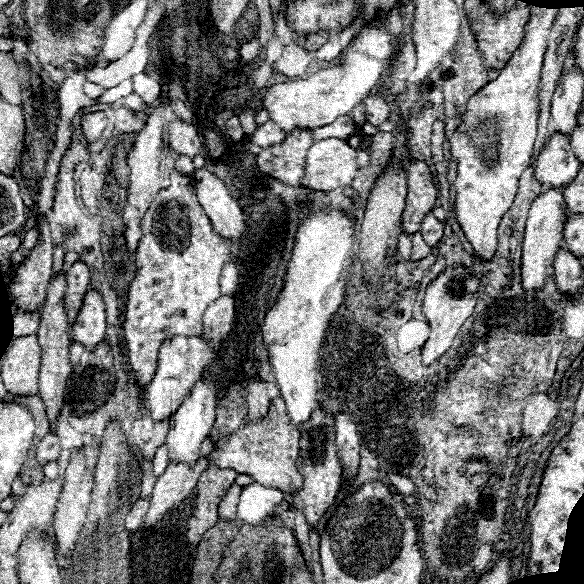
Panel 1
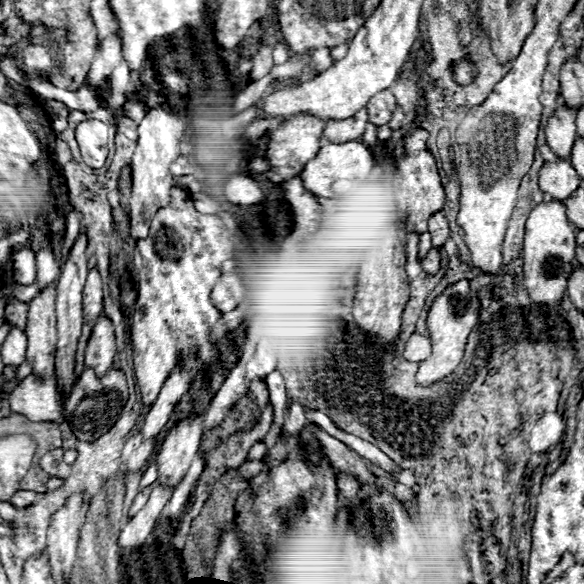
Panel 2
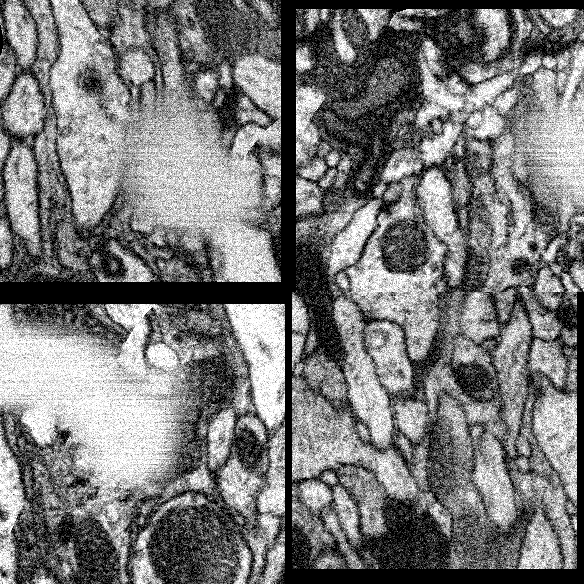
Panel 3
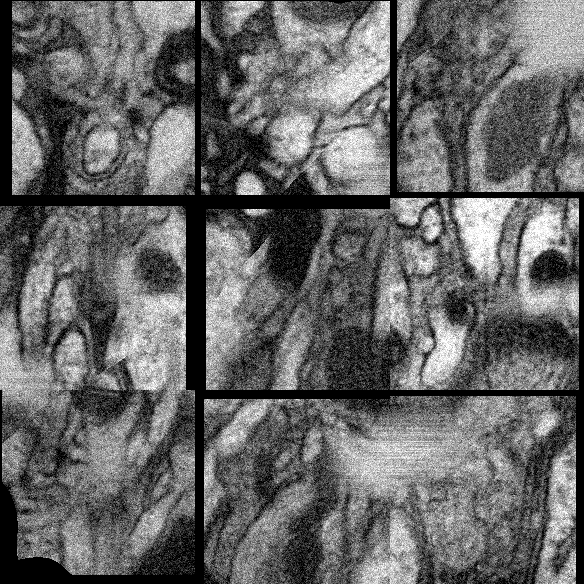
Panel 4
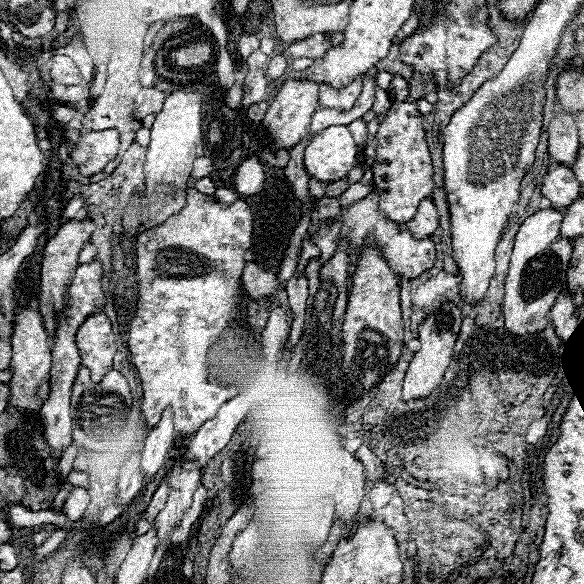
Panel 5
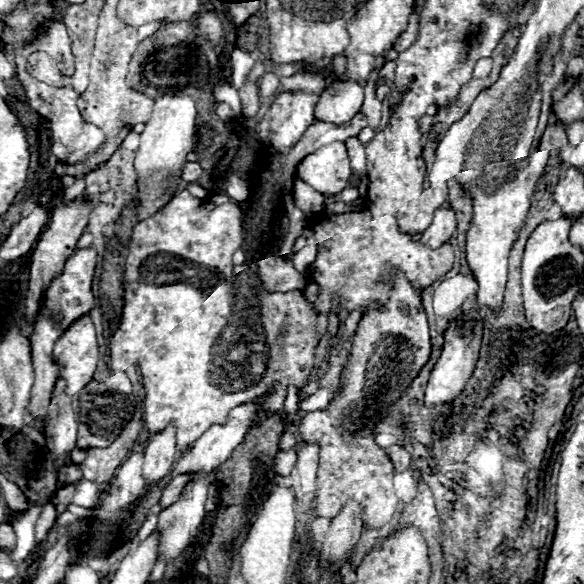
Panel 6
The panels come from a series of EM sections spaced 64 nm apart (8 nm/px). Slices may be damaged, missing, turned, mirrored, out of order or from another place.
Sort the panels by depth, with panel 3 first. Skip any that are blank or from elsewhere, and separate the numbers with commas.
3, 1, 2, 4, 5, 6

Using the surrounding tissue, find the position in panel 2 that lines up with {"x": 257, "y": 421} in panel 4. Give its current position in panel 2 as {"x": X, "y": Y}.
{"x": 240, "y": 399}

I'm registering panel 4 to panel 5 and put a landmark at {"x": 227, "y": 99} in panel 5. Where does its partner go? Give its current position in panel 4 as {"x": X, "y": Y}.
{"x": 225, "y": 113}

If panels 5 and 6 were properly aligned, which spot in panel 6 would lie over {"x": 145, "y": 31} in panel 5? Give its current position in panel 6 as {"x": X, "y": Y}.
{"x": 131, "y": 37}

